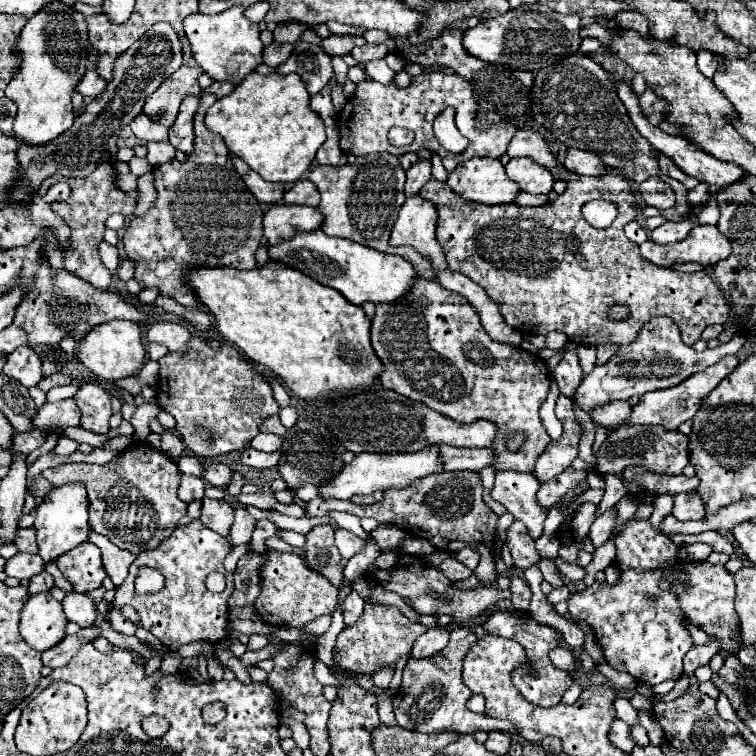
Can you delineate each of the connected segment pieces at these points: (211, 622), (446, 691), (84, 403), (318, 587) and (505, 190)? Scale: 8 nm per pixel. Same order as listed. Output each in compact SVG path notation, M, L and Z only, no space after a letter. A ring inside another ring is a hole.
M191 521L189 525L177 527L171 537L167 537L157 549L143 551L137 555L133 565L129 567L129 575L121 587L117 587L115 599L111 603L109 621L115 631L123 635L135 633L135 623L121 617L119 609L123 605L131 605L139 613L139 621L145 629L149 629L167 649L177 651L181 645L191 641L207 641L219 643L227 635L227 599L233 593L233 575L223 569L223 559L231 551L229 541L205 527L201 521ZM139 567L155 567L165 575L165 587L159 593L137 595L133 591L133 579ZM213 571L219 571L227 577L227 587L223 593L211 593L205 587L205 577Z
M455 627L451 629L451 639L447 647L431 655L431 659L409 657L403 669L401 689L395 693L393 699L393 713L399 727L421 733L441 733L441 731L475 733L475 731L495 731L495 729L501 729L505 733L517 733L515 727L511 727L511 723L503 723L487 715L475 715L473 711L467 709L471 691L461 679L461 667L463 667L463 655L467 653L467 647L475 643L475 639L477 637L467 627Z
M79 383L79 391L75 393L75 403L81 409L81 427L93 433L109 431L111 403L109 393L95 383Z
M269 551L267 563L261 567L261 595L255 601L255 609L267 625L273 627L305 627L313 619L333 613L337 603L337 587L331 585L321 573L311 571L299 555Z
M467 159L455 167L449 177L447 185L465 199L497 205L497 203L513 203L519 187L507 179L501 161L497 159Z

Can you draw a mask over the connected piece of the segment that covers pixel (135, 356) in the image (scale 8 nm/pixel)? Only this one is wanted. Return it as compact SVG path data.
M123 319L107 321L103 325L95 327L95 331L91 331L79 343L77 357L95 377L113 385L123 377L135 375L145 365L145 347L141 343L141 329L133 321L123 321Z

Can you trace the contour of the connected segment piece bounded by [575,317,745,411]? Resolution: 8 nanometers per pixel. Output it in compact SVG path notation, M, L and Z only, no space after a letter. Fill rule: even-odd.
M655 317L643 327L643 331L635 343L619 347L617 353L605 365L597 365L591 373L587 373L583 377L581 385L577 387L575 399L585 411L589 411L591 407L613 401L613 399L631 399L633 395L641 397L643 393L649 393L649 391L667 389L667 387L673 387L673 385L685 381L693 373L703 371L705 367L717 363L725 355L735 355L743 343L745 343L745 337L737 333L729 343L717 345L715 349L705 349L703 353L697 353L681 341L679 329L671 319Z

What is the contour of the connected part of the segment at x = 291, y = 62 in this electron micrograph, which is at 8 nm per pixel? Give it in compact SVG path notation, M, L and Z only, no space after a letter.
M299 41L295 43L295 49L291 53L291 57L281 63L277 67L279 73L297 73L303 83L307 85L307 91L311 95L319 93L329 77L333 75L333 67L331 67L331 57L327 57L327 53L323 51L321 45L311 45L307 41Z

